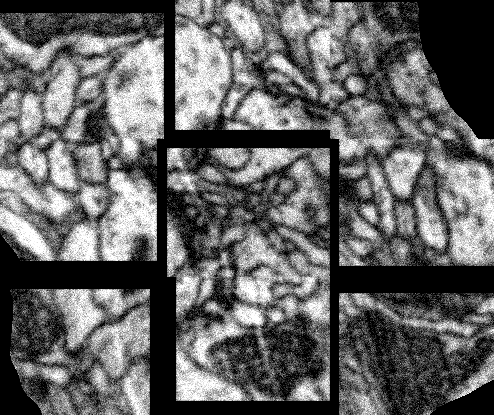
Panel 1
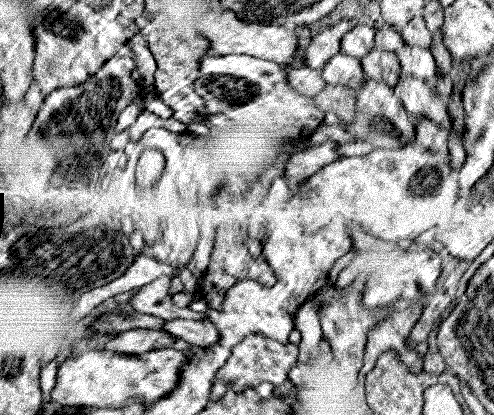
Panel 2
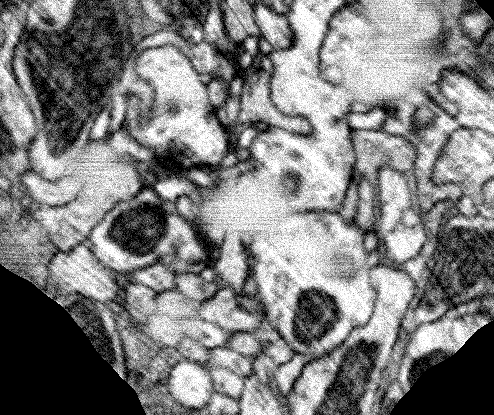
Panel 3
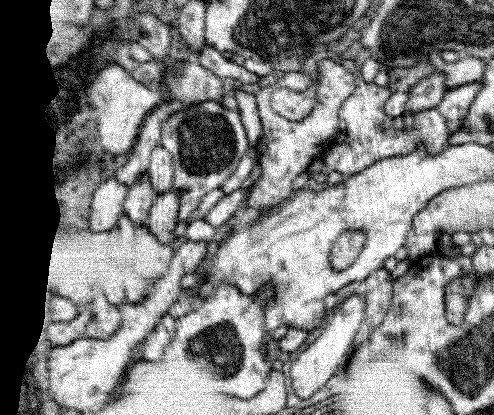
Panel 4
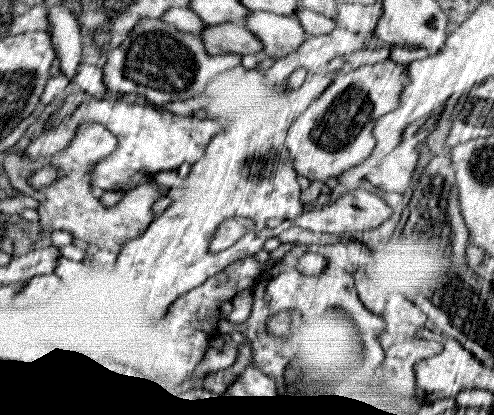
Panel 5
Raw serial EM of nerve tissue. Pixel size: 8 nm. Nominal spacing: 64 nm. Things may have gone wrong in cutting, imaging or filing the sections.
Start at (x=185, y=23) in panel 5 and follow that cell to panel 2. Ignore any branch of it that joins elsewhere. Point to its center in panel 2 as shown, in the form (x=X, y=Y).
(x=307, y=83)

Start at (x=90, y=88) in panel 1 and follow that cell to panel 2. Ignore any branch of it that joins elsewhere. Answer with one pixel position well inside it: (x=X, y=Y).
(x=426, y=135)

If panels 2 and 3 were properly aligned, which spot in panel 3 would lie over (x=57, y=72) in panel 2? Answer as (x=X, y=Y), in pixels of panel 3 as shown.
(x=14, y=92)

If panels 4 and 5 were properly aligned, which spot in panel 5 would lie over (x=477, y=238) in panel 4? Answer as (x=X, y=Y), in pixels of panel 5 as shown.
(x=225, y=339)

